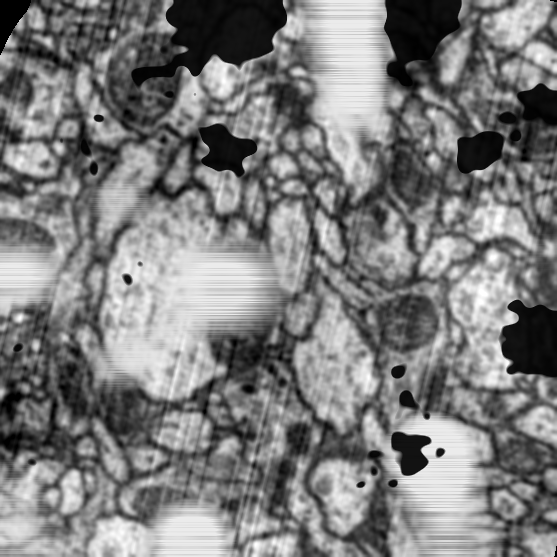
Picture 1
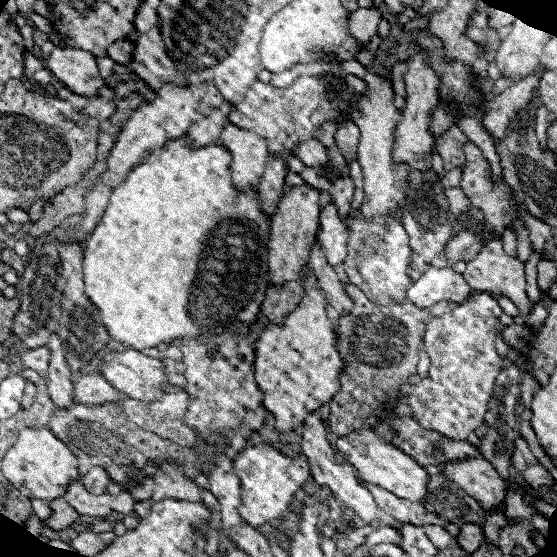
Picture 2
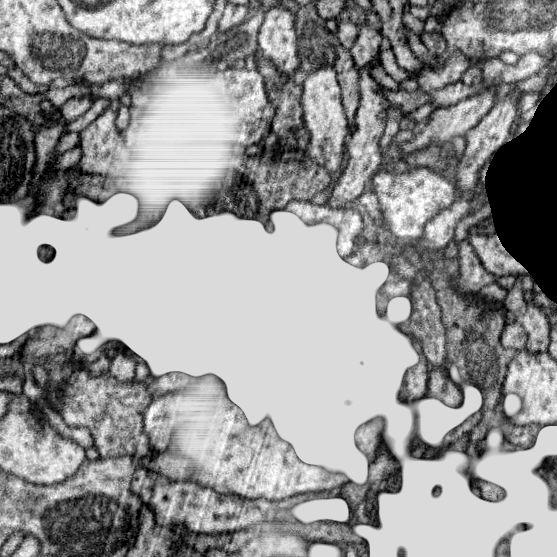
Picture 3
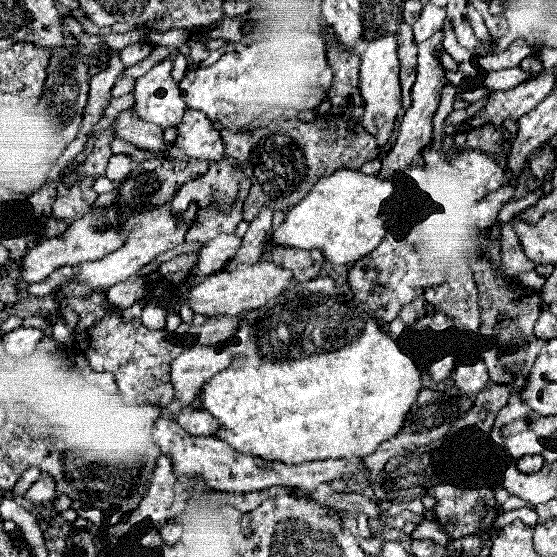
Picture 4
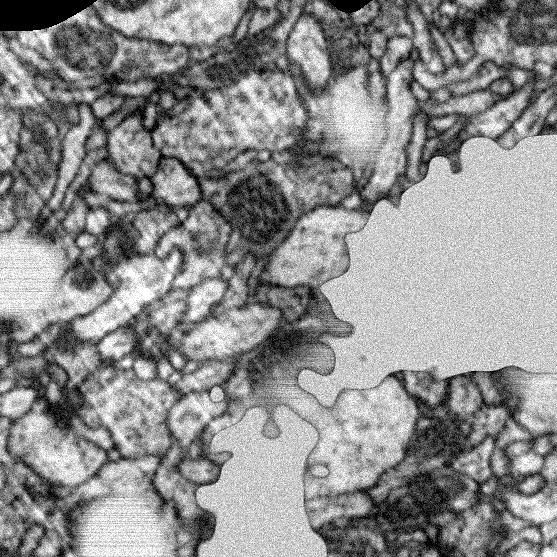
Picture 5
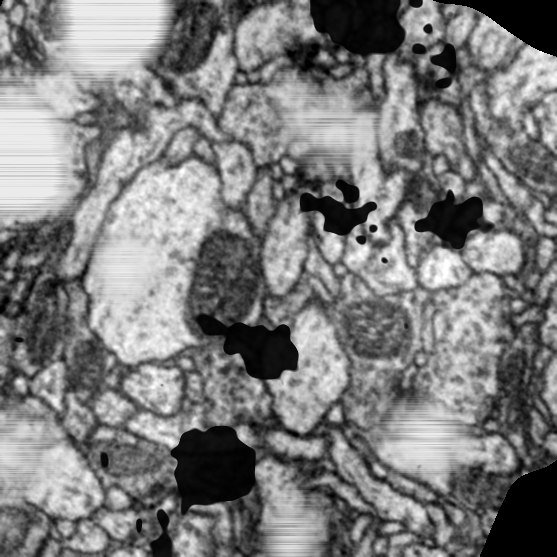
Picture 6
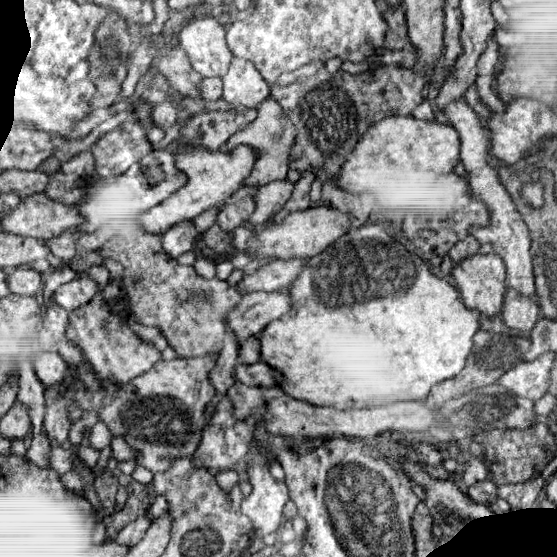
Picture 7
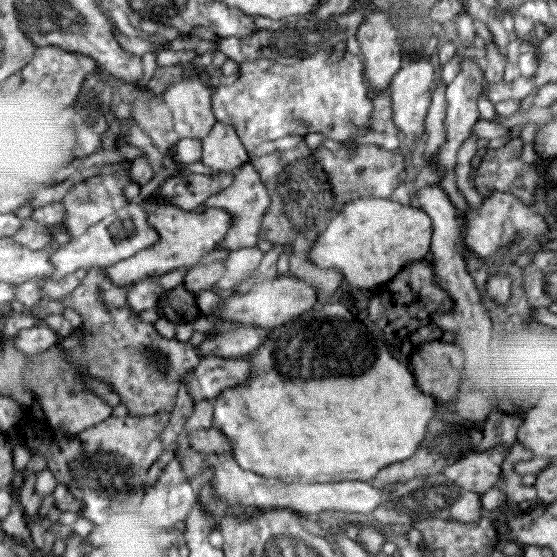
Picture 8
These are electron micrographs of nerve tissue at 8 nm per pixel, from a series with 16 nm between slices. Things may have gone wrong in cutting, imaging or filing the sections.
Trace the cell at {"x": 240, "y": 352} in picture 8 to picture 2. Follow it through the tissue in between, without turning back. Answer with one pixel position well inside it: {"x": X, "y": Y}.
{"x": 269, "y": 187}

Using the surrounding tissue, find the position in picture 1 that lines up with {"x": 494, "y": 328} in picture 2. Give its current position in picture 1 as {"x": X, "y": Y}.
{"x": 511, "y": 275}

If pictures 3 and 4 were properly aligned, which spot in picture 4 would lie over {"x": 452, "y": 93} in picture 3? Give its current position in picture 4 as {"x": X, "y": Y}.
{"x": 510, "y": 78}

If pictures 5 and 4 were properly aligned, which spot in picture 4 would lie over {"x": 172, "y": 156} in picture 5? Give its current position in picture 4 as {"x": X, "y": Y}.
{"x": 197, "y": 108}

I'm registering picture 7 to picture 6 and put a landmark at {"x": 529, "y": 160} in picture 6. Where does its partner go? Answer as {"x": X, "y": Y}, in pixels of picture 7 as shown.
{"x": 108, "y": 59}

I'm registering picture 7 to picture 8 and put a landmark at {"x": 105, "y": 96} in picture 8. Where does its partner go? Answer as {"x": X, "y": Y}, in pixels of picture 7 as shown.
{"x": 120, "y": 43}

